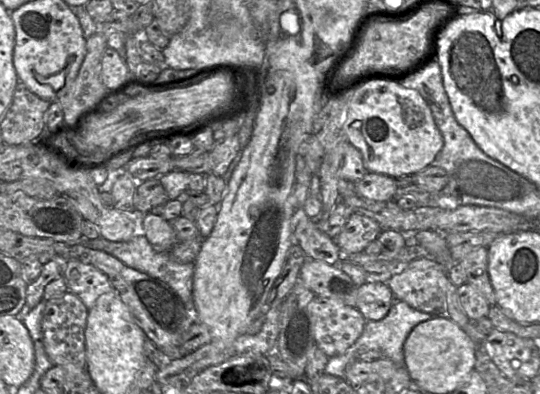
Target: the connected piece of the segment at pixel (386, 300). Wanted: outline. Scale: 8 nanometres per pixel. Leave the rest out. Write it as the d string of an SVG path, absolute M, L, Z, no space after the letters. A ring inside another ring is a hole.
M366 281L357 287L356 308L366 321L378 321L384 318L393 301L393 293L386 283Z

